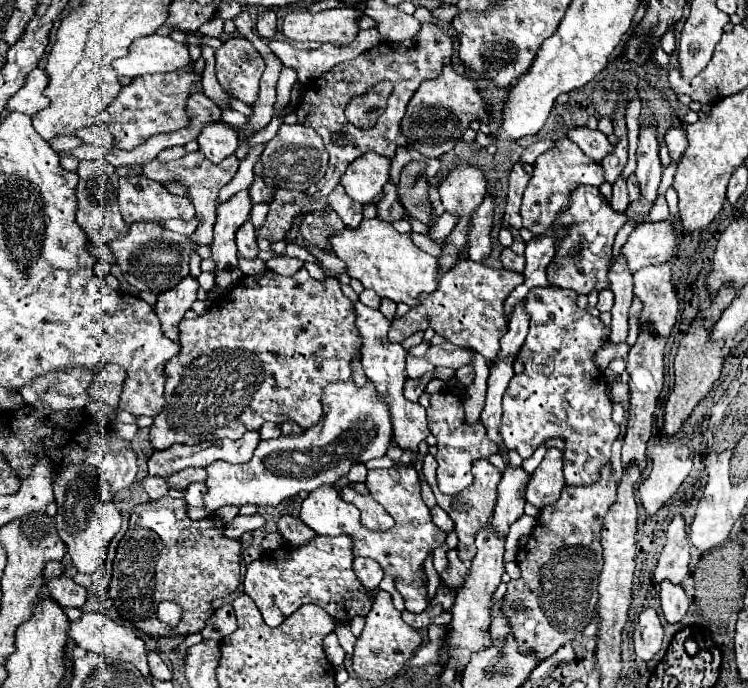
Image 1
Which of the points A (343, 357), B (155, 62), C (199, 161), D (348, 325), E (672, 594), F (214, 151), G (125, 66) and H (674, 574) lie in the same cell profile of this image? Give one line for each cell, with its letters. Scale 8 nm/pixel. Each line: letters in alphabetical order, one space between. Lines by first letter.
A D
B G
C
E
F
H

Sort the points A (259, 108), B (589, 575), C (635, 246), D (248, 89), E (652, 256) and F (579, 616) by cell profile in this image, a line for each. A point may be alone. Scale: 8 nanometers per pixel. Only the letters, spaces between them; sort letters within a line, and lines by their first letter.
A
B F
C E
D

